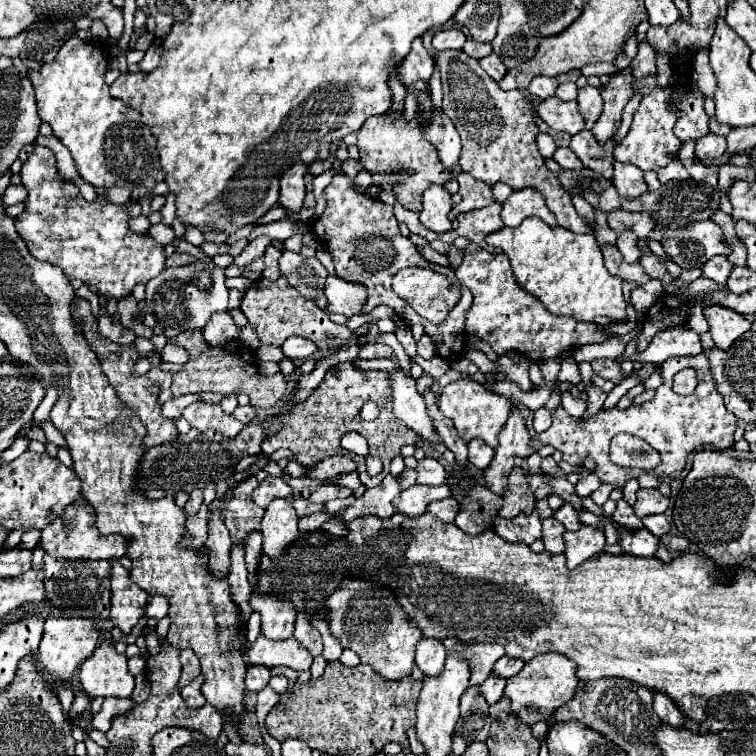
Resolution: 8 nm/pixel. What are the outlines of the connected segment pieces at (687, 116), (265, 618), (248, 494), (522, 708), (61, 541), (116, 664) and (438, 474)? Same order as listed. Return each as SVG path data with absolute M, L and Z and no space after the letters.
M688 89L684 95L680 95L680 99L678 99L680 117L674 127L674 135L680 141L700 139L710 133L708 131L710 117L706 115L702 103L704 103L704 95L698 89Z
M252 593L250 597L254 611L262 615L262 633L268 639L288 639L294 633L296 607L286 595L264 595Z
M248 477L232 489L232 499L224 505L222 521L228 527L234 543L244 545L252 531L260 531L260 519L264 517L264 509L252 501L252 491L258 485L256 477Z
M542 653L528 661L516 677L508 679L504 691L512 701L512 711L516 711L516 717L528 725L534 725L536 721L546 721L558 707L568 703L576 693L576 685L576 663L560 653Z
M78 497L72 505L68 505L64 509L64 513L42 531L38 545L52 557L68 557L68 559L106 559L106 561L112 561L112 559L124 557L128 551L126 537L102 535L96 529L96 513L94 513L92 505L88 505L82 497Z
M102 641L98 649L80 667L80 683L90 697L130 697L134 691L134 675L128 671L128 657L120 655L110 641Z
M424 457L422 461L418 461L418 469L416 469L416 483L420 485L428 485L428 487L438 487L446 481L446 471L444 467L430 457Z

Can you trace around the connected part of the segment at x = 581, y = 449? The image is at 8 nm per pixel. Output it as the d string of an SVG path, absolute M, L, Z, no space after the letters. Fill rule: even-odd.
M700 353L696 357L672 357L672 359L668 359L662 367L662 379L664 379L664 383L658 387L652 401L632 405L628 409L618 409L618 407L614 407L610 411L602 409L602 411L590 415L588 419L576 419L576 417L568 415L562 409L562 405L558 405L556 409L552 409L550 429L540 433L540 435L532 435L530 447L540 449L542 445L552 445L558 451L562 451L564 461L568 461L570 465L578 465L586 457L590 457L598 463L594 473L602 479L602 483L612 483L614 487L624 487L628 479L638 479L644 471L618 467L608 459L610 441L618 433L636 435L660 453L658 467L648 471L648 473L658 475L660 479L678 477L686 467L688 455L694 451L700 451L700 449L720 449L722 451L722 449L730 449L734 445L734 431L736 431L738 419L734 413L730 413L724 407L724 401L722 401L720 393L716 391L716 381L710 373L710 363L704 357L704 353ZM686 367L694 369L696 377L698 377L698 387L690 397L682 397L682 395L672 391L672 377L680 369L686 369Z

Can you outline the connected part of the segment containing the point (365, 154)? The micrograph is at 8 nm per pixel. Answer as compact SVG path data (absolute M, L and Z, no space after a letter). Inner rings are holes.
M388 115L372 117L358 131L358 149L364 169L374 177L374 185L392 191L404 209L420 213L422 193L430 185L444 185L452 175L440 163L436 149L424 141L424 133L420 133L420 125L416 125L416 121L418 117L412 121L404 121L404 117L392 121Z

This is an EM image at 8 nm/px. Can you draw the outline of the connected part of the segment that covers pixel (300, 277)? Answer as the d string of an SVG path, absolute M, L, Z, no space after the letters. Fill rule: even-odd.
M284 251L280 257L280 269L288 283L296 285L296 289L304 297L314 299L318 293L324 291L328 271L316 257L304 257L294 251Z

